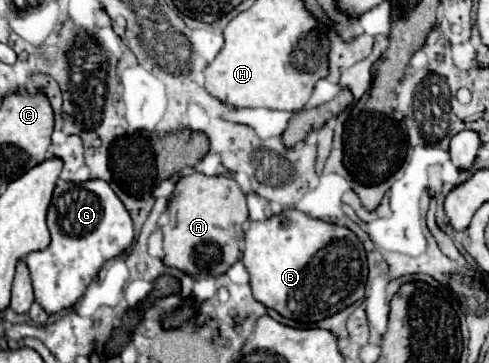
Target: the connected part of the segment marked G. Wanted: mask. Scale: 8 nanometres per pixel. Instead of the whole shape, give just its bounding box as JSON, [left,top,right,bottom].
[26,180,134,316]

